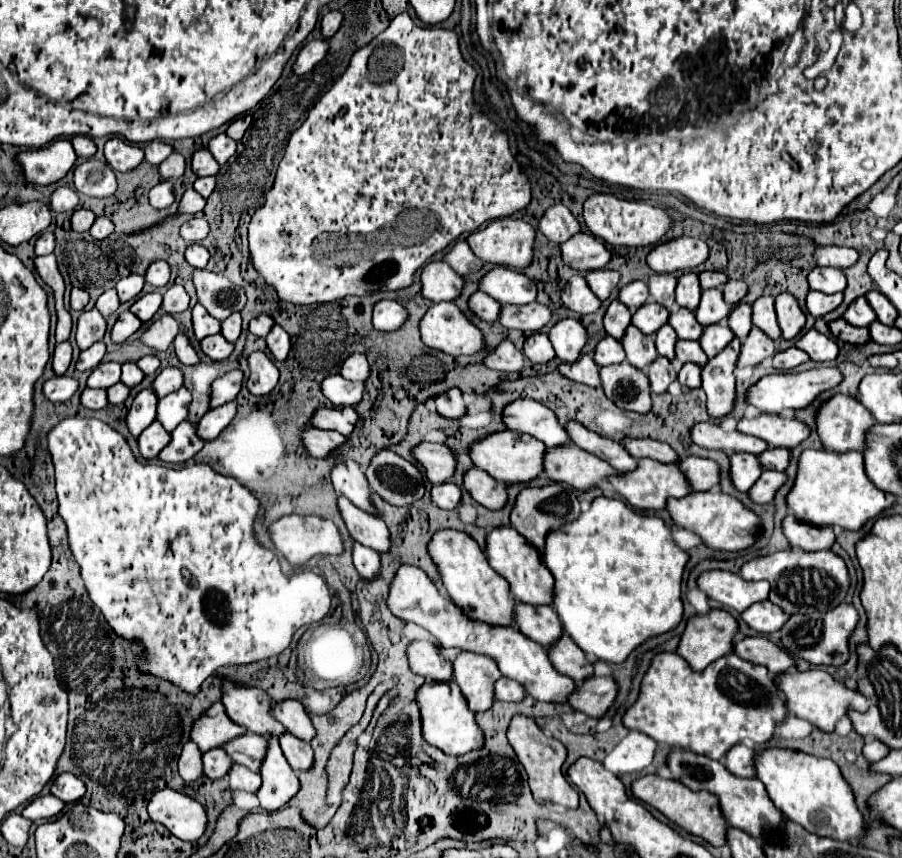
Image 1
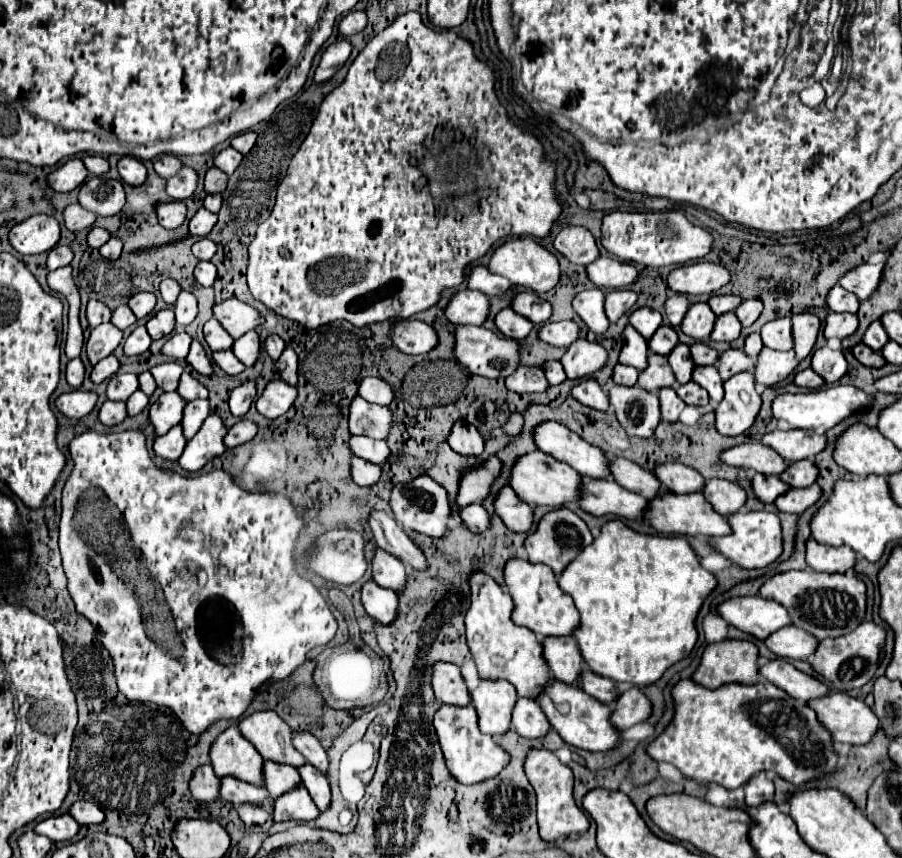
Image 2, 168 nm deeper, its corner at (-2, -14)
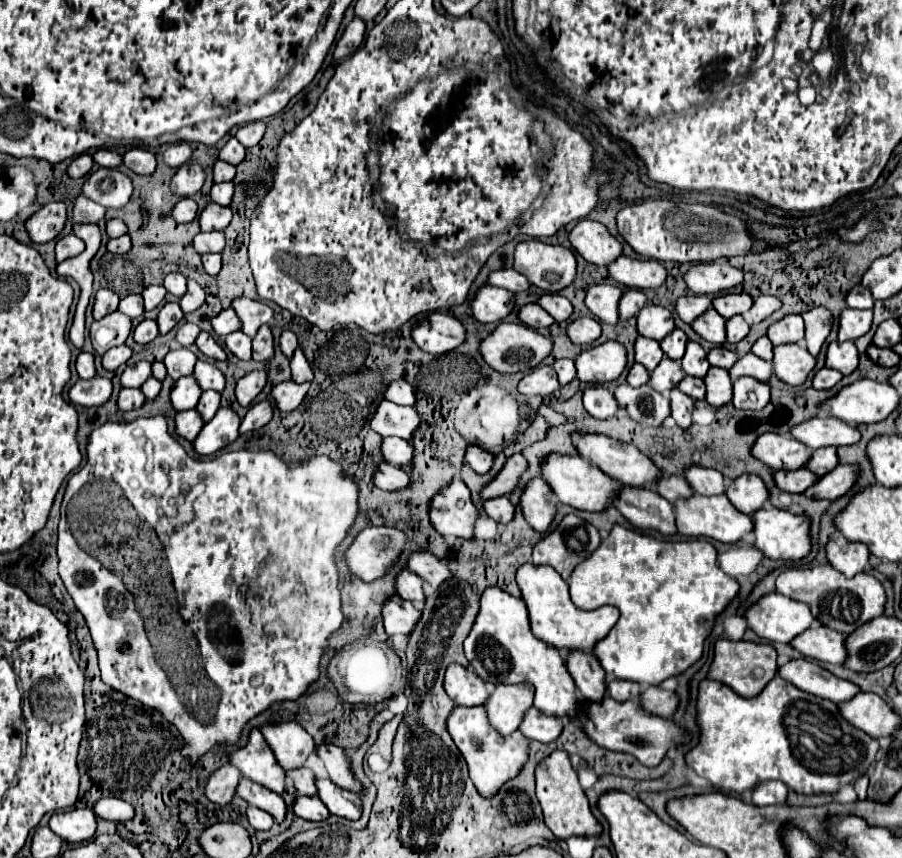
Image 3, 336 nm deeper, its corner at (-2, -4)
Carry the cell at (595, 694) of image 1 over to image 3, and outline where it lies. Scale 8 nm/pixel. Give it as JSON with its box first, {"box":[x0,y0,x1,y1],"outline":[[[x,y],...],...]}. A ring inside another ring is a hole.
{"box":[641,686,679,718],"outline":[[[649,686],[641,694],[641,704],[647,712],[651,712],[655,716],[671,718],[677,710],[679,698],[677,698],[675,692],[669,692],[669,690],[663,690],[663,688],[657,688],[657,686]]]}

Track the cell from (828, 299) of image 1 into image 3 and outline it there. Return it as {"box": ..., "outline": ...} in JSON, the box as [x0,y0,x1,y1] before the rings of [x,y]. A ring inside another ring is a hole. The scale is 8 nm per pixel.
{"box":[839,310,873,342],"outline":[[[843,310],[839,318],[839,342],[865,336],[873,322],[873,310]]]}

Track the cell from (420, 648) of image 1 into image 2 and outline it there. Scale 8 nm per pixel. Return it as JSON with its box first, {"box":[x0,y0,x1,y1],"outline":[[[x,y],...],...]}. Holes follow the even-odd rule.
{"box":[431,662,471,706],"outline":[[[435,662],[431,668],[431,684],[435,690],[435,698],[439,702],[455,706],[471,704],[471,698],[467,698],[467,686],[455,664]]]}

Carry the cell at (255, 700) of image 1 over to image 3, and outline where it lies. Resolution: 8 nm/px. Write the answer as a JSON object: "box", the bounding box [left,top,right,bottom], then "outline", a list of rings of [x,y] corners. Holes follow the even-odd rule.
{"box":[261,722,315,770],"outline":[[[283,722],[273,726],[261,728],[267,744],[275,752],[277,762],[285,770],[301,768],[307,756],[315,750],[313,738],[297,724],[297,722]]]}

